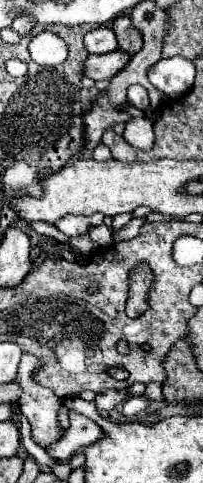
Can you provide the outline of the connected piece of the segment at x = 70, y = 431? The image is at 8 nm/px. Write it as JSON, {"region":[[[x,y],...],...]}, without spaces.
{"region":[[[70,411],[70,427],[66,429],[64,437],[58,443],[52,443],[46,451],[56,461],[68,461],[76,451],[82,451],[82,447],[96,443],[100,435],[102,429],[94,421],[76,411]]]}

